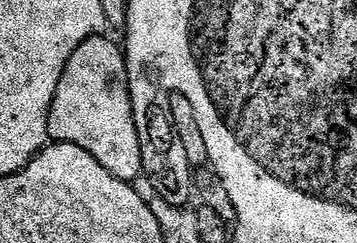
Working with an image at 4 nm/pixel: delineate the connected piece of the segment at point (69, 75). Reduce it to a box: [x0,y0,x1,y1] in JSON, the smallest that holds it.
[49,34,145,182]

